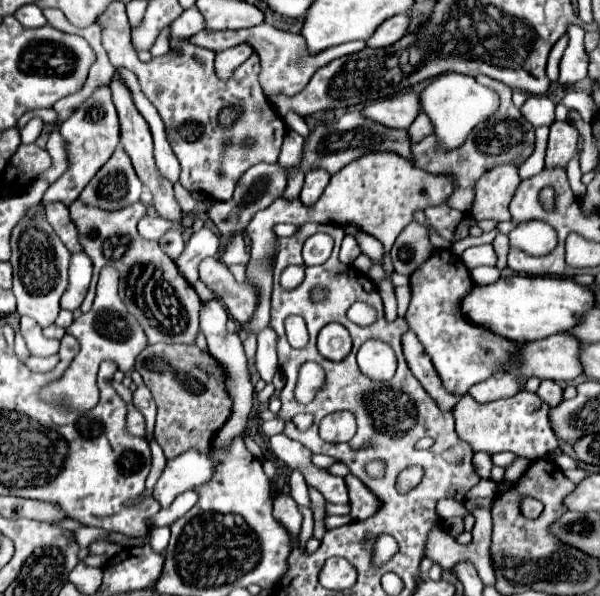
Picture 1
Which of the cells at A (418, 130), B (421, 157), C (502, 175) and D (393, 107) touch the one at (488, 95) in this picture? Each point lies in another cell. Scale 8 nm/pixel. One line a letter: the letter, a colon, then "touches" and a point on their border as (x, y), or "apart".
A: touches (429, 121)
B: touches (476, 125)
C: apart
D: touches (418, 103)

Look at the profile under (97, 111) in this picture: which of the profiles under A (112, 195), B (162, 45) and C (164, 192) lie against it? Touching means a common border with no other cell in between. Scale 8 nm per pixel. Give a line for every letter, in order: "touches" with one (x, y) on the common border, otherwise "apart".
A: touches (97, 171)
B: apart
C: touches (117, 114)

